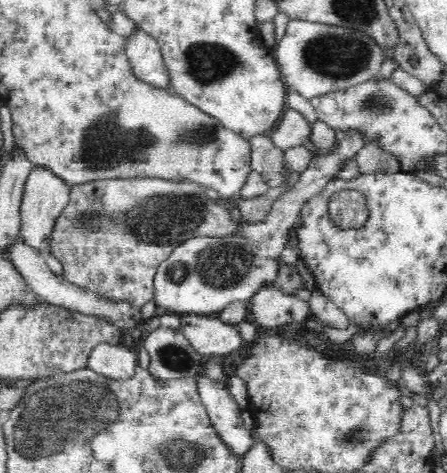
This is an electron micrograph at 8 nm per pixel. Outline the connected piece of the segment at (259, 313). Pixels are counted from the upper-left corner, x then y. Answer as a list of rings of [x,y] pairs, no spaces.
[[[269,280],[250,299],[251,313],[257,327],[273,328],[289,323],[302,323],[310,311],[309,302],[286,292],[279,284]]]

